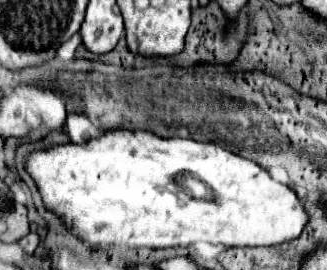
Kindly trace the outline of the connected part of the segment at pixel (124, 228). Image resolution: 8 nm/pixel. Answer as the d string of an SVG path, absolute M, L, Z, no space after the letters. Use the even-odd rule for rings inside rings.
M113 130L113 132L105 132L101 138L93 138L85 144L63 144L63 146L53 146L49 150L41 150L41 152L33 152L27 160L27 170L29 174L35 178L43 202L49 210L53 210L57 216L65 218L67 224L73 228L73 232L81 238L87 240L91 244L125 244L125 246L147 246L147 248L185 248L191 246L195 242L209 242L209 244L223 244L223 246L277 246L283 242L291 242L295 238L301 236L303 228L309 222L309 214L305 212L301 200L295 196L295 192L291 190L291 186L281 184L277 180L273 180L269 176L269 172L265 172L259 164L255 164L249 158L243 158L235 152L225 150L223 146L215 144L215 142L197 142L197 140L189 140L189 138L159 138L151 132L129 132L129 130ZM187 180L199 180L209 188L209 196L199 200L195 198L185 182Z

